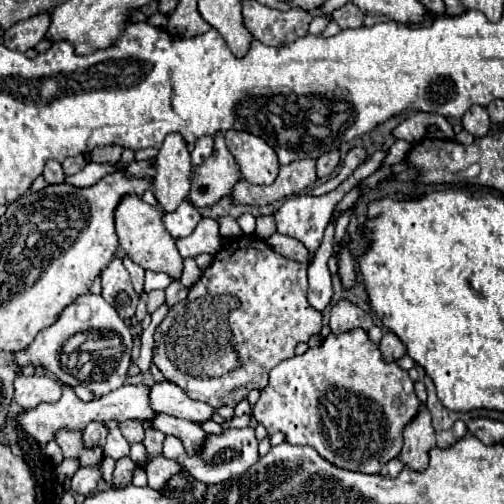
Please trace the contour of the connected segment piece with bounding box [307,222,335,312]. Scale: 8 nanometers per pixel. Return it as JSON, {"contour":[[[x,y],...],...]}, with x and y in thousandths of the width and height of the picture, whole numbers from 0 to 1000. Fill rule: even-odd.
{"contour":[[[653,440],[641,480],[621,512],[621,520],[613,524],[613,603],[641,619],[645,607],[653,607],[657,587],[661,587],[661,571],[657,571],[657,544],[649,532],[649,516],[657,508],[657,492],[661,492],[661,460],[665,460],[665,440]]]}

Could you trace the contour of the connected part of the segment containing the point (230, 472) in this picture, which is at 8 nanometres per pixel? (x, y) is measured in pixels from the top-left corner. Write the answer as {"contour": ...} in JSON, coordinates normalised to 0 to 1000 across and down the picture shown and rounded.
{"contour":[[[482,849],[482,853],[446,853],[438,865],[411,865],[407,881],[403,881],[403,893],[399,901],[391,905],[371,905],[367,901],[367,889],[359,881],[355,869],[347,865],[331,865],[327,877],[323,877],[323,905],[331,909],[343,909],[351,913],[355,921],[363,921],[363,933],[395,952],[395,956],[407,956],[407,960],[435,960],[442,952],[454,952],[454,948],[466,948],[466,944],[478,944],[490,929],[498,929],[498,921],[510,921],[514,917],[514,897],[510,897],[510,885],[514,885],[514,873],[506,865],[506,853],[502,849]]]}

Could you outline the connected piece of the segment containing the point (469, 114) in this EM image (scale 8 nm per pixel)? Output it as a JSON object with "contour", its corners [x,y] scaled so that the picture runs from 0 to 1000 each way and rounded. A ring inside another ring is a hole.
{"contour":[[[935,210],[919,230],[919,254],[938,266],[942,274],[954,274],[970,258],[970,230],[958,210]]]}

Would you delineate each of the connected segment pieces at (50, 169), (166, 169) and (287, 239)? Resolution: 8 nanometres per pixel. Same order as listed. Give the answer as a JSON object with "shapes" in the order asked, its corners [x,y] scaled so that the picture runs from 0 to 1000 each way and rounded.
{"shapes":[[[[97,317],[89,325],[89,337],[85,337],[85,353],[93,357],[93,365],[121,365],[129,357],[129,345],[125,345],[125,333],[113,317]]],[[[335,266],[327,274],[308,313],[308,329],[304,385],[323,421],[347,421],[347,413],[375,389],[383,341],[371,286],[355,266]]],[[[542,464],[538,472],[530,472],[530,484],[538,484],[538,492],[546,492],[546,500],[554,500],[565,512],[577,512],[577,516],[589,516],[589,520],[609,520],[609,512],[613,512],[609,492],[577,468]]]]}

